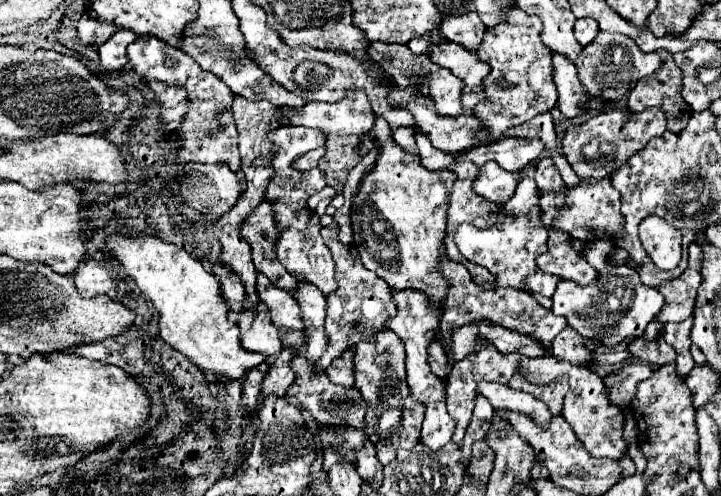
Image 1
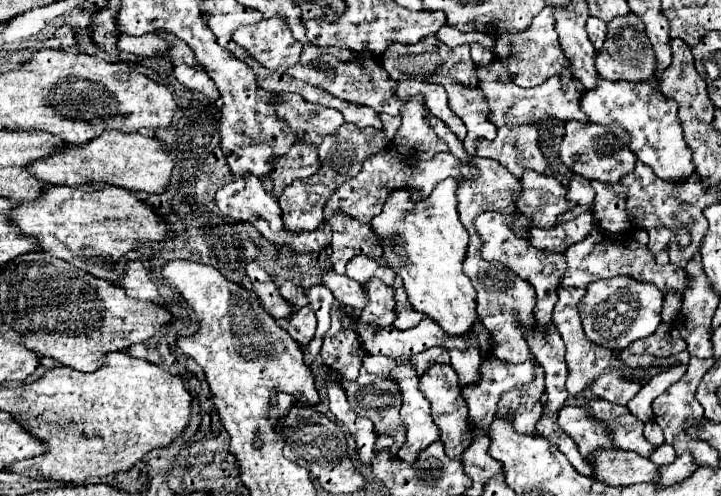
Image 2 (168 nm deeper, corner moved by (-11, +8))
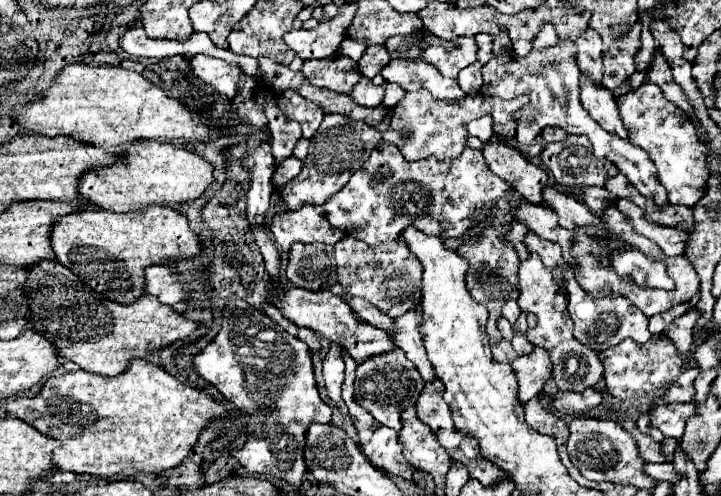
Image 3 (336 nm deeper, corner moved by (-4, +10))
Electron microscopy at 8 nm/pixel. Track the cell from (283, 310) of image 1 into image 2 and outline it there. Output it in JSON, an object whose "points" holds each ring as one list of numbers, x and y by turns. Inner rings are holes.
{"points":[[301,307,287,323,287,331,305,347,315,335,315,313,309,307]]}

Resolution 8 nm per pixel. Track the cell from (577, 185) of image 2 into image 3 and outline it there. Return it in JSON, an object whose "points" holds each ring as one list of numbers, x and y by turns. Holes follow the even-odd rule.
{"points":[[588,187,588,189,582,189,582,201,596,215,600,215,604,211,604,199,608,199,608,197,614,201,614,197,604,187]]}

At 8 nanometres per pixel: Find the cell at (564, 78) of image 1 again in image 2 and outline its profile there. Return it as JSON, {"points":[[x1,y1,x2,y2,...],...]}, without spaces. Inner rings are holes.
{"points":[[599,79,599,87,583,91,581,107,593,123,617,125,629,135,629,149,639,161,649,165,659,179,669,183,683,183,695,173,691,149,683,139,681,119,677,115,677,103,665,97,655,85,649,83,615,83]]}

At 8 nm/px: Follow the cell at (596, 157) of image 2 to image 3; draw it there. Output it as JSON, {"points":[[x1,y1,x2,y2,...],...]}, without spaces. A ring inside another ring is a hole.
{"points":[[568,135,560,143,548,143,540,157,560,185,604,187,606,179,620,171,610,161,598,161,592,151,592,143,584,135]]}

